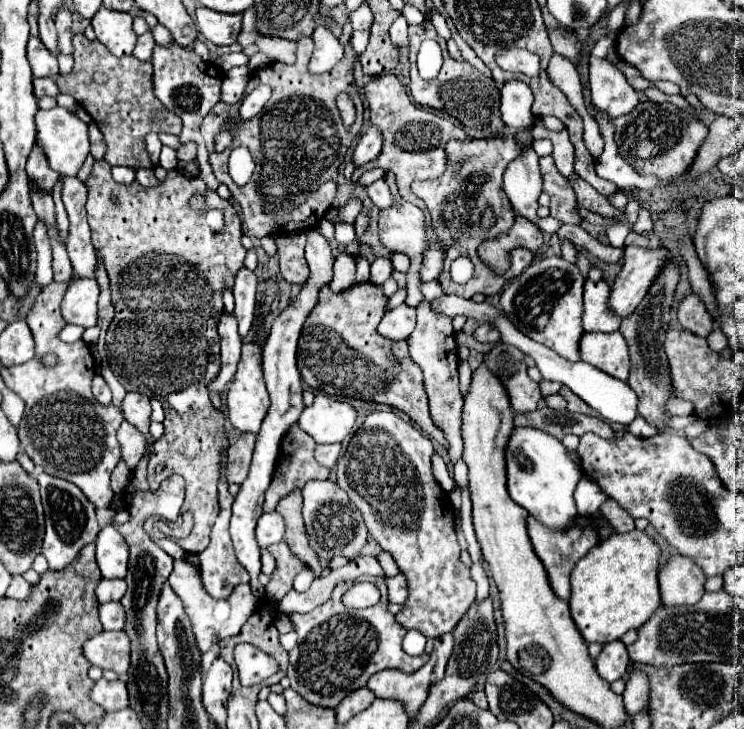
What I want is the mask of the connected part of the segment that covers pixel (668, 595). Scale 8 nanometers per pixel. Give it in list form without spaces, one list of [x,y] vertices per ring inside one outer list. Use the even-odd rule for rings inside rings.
[[[671,558],[659,572],[663,606],[697,604],[705,592],[703,584],[705,574],[701,574],[701,568],[691,558]]]

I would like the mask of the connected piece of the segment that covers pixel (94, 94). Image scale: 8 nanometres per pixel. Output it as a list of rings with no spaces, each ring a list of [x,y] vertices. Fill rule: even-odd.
[[[75,34],[75,68],[67,74],[57,78],[57,86],[61,94],[69,94],[77,100],[79,106],[83,106],[89,116],[95,120],[95,124],[101,128],[107,140],[107,154],[105,160],[111,166],[131,166],[131,168],[149,168],[153,170],[155,164],[151,162],[151,156],[145,148],[145,136],[149,132],[167,132],[167,134],[179,134],[181,132],[181,118],[177,118],[173,112],[169,112],[161,102],[157,102],[153,94],[153,84],[151,84],[151,72],[153,66],[149,62],[141,62],[135,56],[125,56],[117,58],[105,50],[105,46],[97,40],[87,40],[85,34]]]

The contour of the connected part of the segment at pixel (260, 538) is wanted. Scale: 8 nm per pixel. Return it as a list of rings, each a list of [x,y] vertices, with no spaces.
[[[279,512],[263,514],[257,522],[257,542],[261,548],[281,542],[285,536],[285,522]]]

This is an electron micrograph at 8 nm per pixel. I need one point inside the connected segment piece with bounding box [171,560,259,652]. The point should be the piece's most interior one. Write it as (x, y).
(208, 615)

